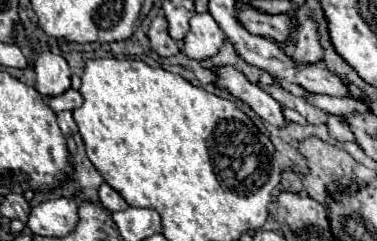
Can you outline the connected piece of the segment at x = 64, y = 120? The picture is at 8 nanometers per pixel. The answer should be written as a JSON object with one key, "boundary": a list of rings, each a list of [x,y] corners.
{"boundary":[[[61,111],[61,113],[57,115],[57,123],[59,123],[59,129],[63,131],[63,135],[65,135],[65,137],[69,137],[69,135],[75,135],[75,133],[77,133],[77,125],[75,125],[73,115],[71,115],[69,111]]]}

